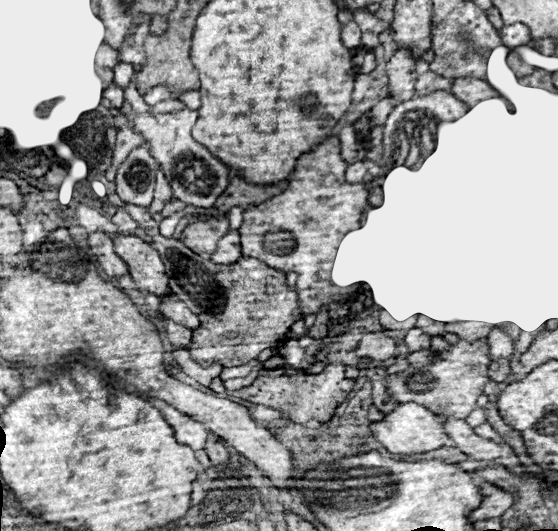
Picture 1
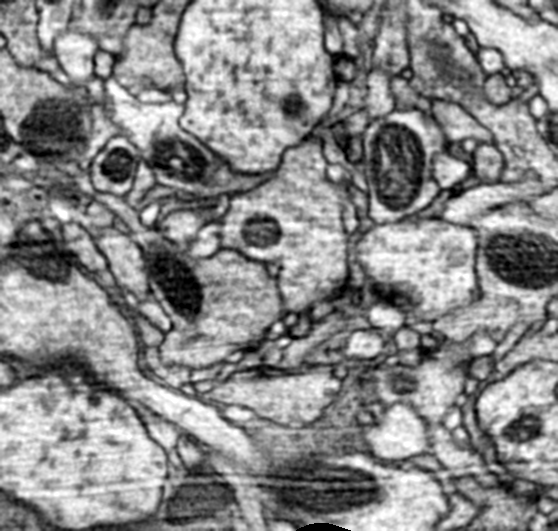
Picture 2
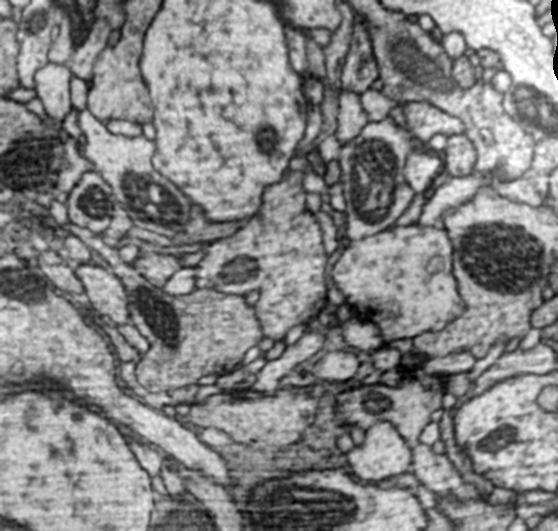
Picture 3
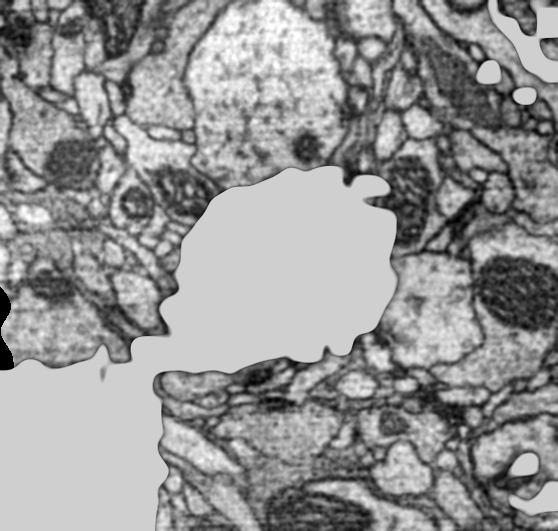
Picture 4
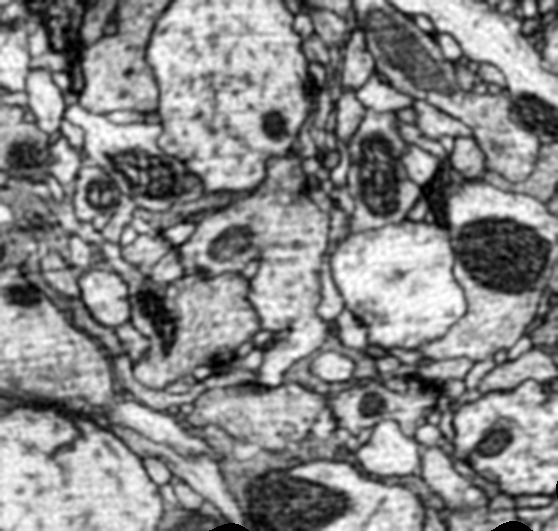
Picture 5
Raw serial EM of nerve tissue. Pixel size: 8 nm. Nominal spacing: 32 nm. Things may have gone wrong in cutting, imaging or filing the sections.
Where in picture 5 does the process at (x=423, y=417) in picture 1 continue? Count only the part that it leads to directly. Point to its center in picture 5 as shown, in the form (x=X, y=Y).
(x=388, y=453)

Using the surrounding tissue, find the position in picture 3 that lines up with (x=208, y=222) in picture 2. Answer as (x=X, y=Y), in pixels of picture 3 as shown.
(x=187, y=266)

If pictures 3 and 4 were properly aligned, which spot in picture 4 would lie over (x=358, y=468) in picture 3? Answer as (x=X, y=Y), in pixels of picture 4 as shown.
(x=377, y=482)

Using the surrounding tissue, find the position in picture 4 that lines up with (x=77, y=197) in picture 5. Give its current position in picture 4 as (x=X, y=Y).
(x=113, y=205)

